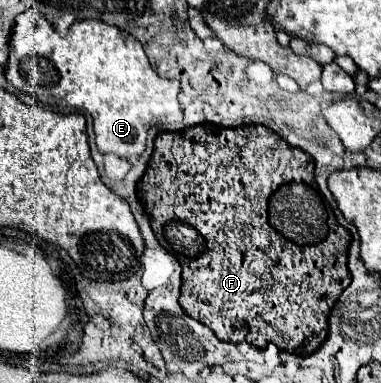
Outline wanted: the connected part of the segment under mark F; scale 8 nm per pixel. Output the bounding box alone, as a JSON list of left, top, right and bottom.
[138,123,352,355]

